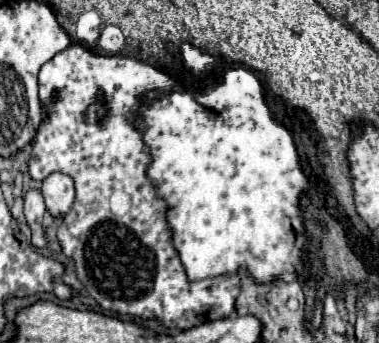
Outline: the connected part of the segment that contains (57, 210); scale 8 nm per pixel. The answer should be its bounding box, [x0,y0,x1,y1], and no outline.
[41,173,75,217]

